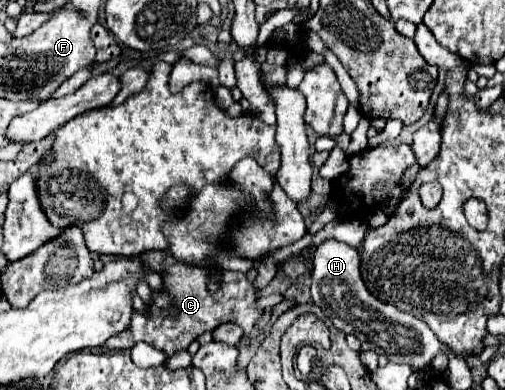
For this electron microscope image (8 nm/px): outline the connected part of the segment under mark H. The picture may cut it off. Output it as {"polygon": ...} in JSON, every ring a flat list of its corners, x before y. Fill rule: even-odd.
{"polygon":[[325,240,315,248,315,266,311,274,311,298,323,310,323,314,333,322,335,328,343,330,345,334,355,334,367,348,389,358,389,362,409,364,417,372,421,372,427,364,431,364,433,356,443,352,451,356,451,350,437,340,437,336,429,330,429,326,415,316,401,312,399,308,379,302,365,286,361,278,361,258,359,252,345,242,339,240]]}

